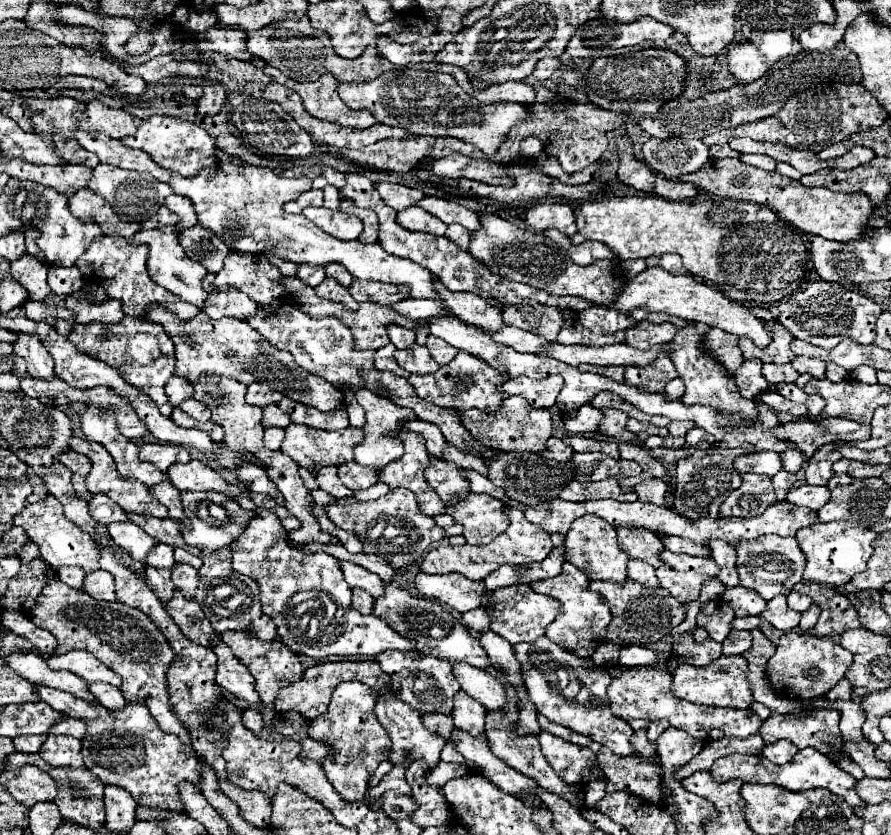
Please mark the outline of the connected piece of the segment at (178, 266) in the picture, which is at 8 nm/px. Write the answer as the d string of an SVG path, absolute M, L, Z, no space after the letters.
M167 225L167 227L157 227L157 229L141 229L139 233L135 233L133 237L129 237L127 241L129 243L141 243L141 245L147 245L149 247L149 275L155 279L155 283L159 283L161 287L173 291L173 295L181 297L183 301L187 303L193 303L197 305L199 309L203 307L205 299L207 299L207 291L203 291L201 287L201 279L207 275L205 267L201 267L201 263L193 263L183 251L181 251L181 245L177 241L179 233L173 225Z

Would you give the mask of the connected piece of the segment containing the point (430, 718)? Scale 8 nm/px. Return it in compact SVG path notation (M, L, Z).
M425 713L423 723L425 723L425 727L429 727L431 731L437 731L445 739L449 739L449 731L453 731L453 727L455 727L453 717L447 713Z

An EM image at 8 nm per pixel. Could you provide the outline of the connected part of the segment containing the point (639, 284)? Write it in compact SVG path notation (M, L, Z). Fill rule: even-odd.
M661 267L645 269L641 275L627 279L625 289L617 299L617 305L611 305L611 307L617 311L623 311L623 313L629 313L635 307L647 307L649 311L655 311L655 313L663 311L663 313L669 313L669 315L675 315L675 317L681 317L687 321L725 329L727 333L735 333L739 337L747 335L761 349L765 349L773 339L771 331L749 307L727 299L719 289L697 281L693 275L673 275Z

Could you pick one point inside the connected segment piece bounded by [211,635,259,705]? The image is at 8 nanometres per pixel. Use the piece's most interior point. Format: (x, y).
(231, 675)

